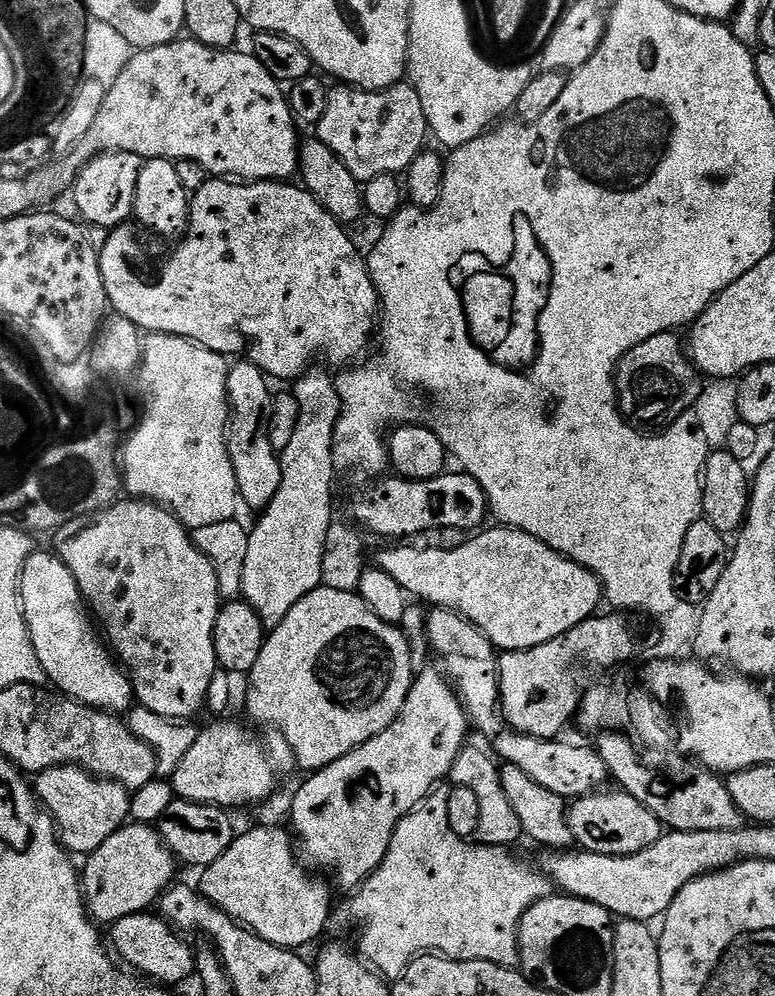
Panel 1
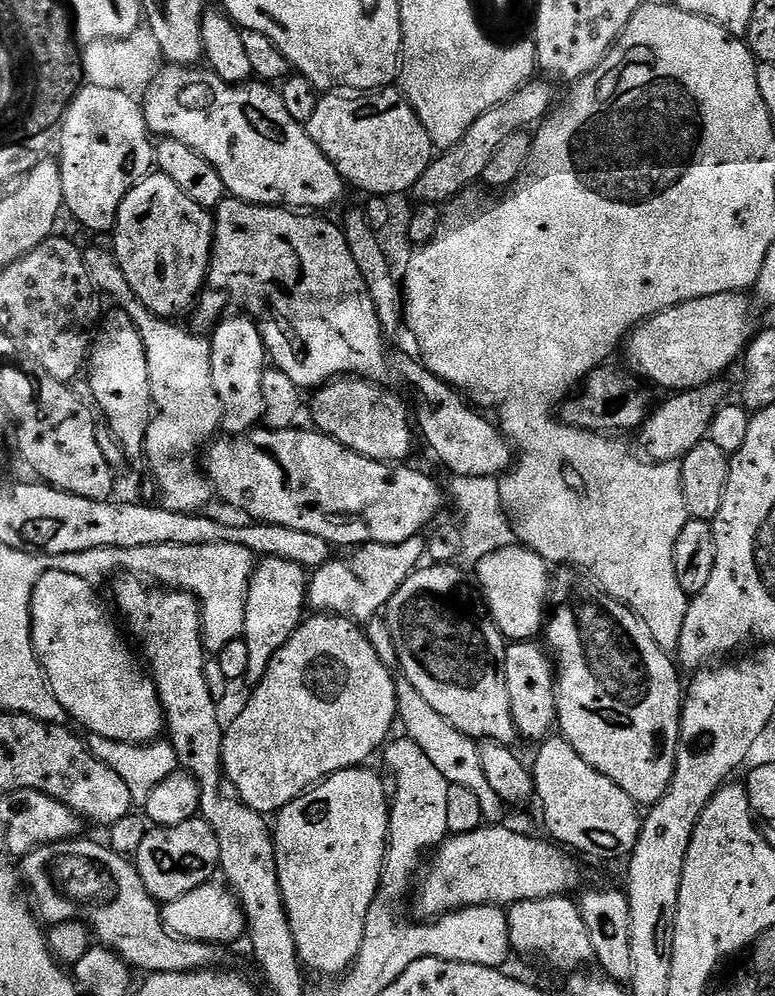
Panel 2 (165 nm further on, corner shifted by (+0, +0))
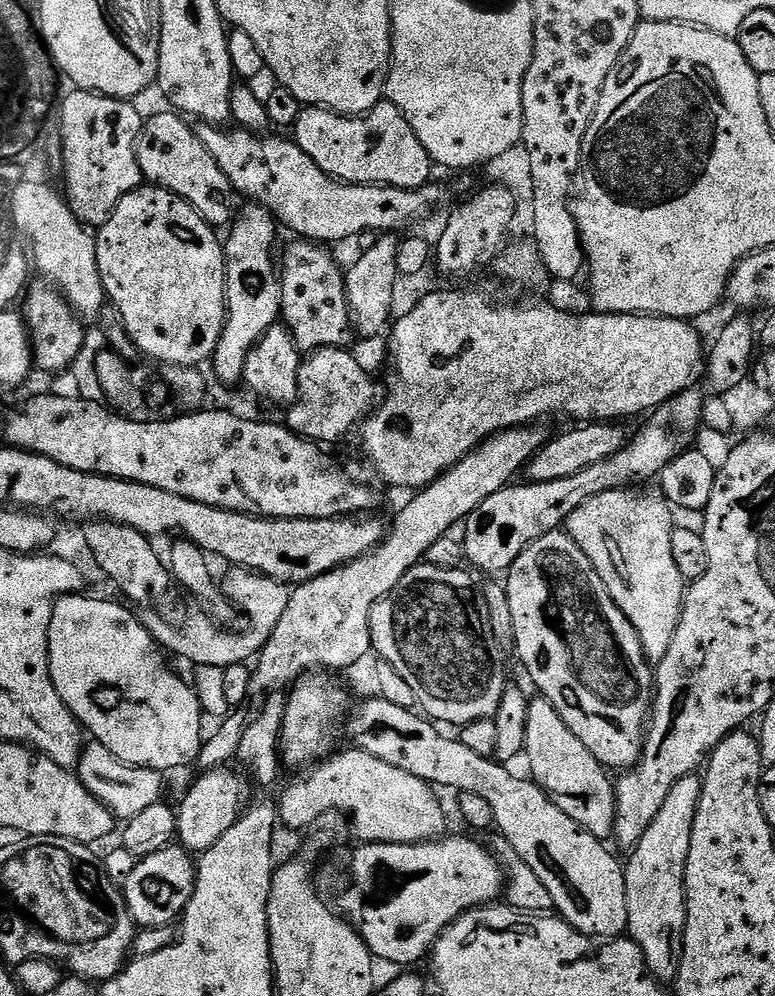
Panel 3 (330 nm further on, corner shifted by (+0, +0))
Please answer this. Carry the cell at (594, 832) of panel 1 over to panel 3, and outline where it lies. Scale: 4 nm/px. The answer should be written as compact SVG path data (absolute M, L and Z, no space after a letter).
M529 699L523 755L528 756L528 768L532 771L529 772L531 779L535 780L536 785L556 803L558 810L570 814L570 818L574 818L574 822L578 822L578 826L582 826L582 830L590 830L590 834L594 834L594 838L607 841L615 833L616 789L613 777L608 777L611 776L609 769L600 764L598 758L594 758L594 754L590 754L590 750L586 750L586 746L582 746L582 742L578 742L578 738L574 738L574 730L570 730L570 726L566 726L566 722L562 722L558 710L554 710L552 703L546 699Z

